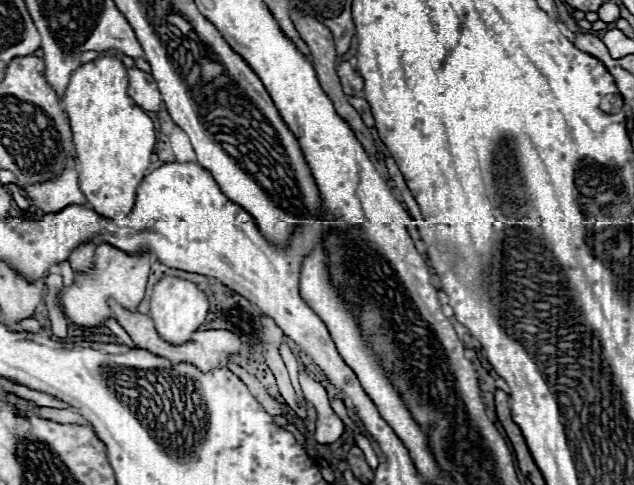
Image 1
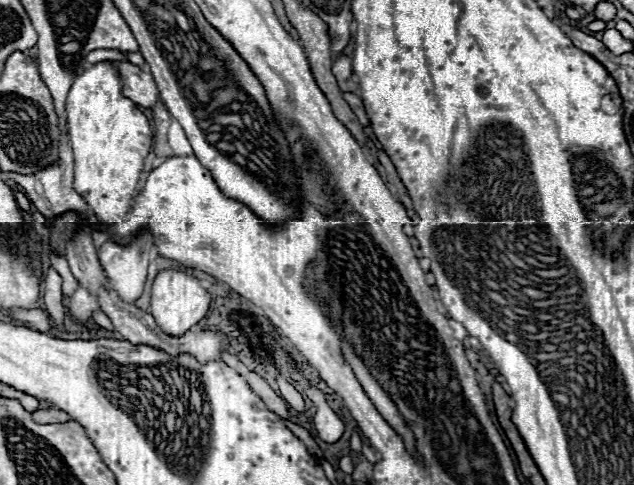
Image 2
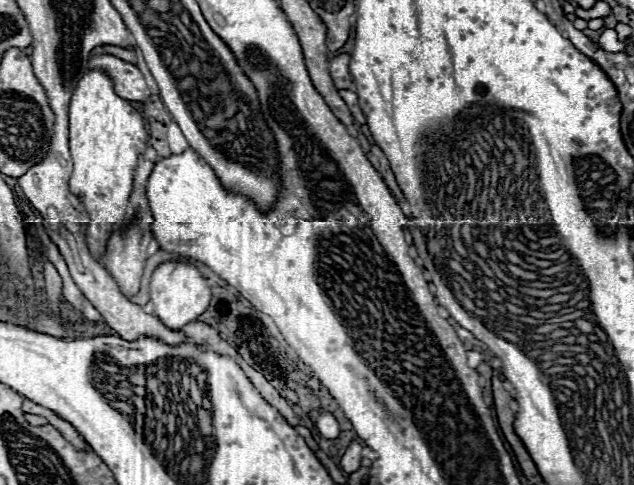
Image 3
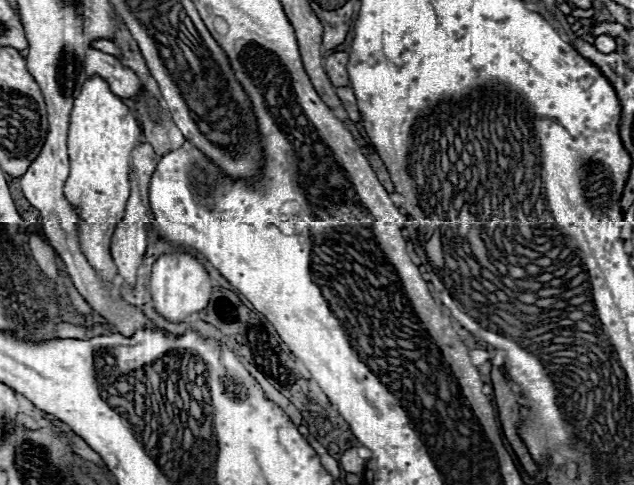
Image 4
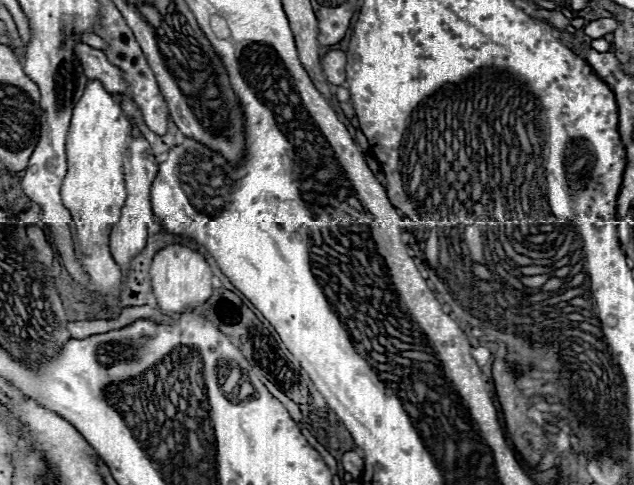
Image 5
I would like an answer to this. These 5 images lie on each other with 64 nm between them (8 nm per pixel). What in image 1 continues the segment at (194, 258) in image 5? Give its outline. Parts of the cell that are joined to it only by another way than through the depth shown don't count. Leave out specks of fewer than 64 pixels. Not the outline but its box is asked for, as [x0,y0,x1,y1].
[150,276,208,344]

